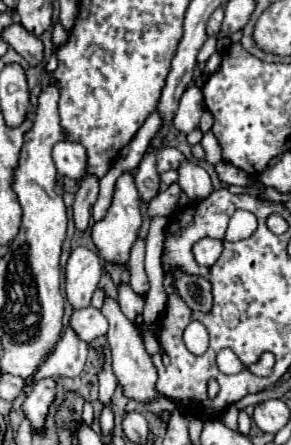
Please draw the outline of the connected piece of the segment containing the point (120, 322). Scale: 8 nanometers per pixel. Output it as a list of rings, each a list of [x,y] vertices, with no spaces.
[[[107,298],[105,300],[105,306],[103,306],[103,316],[109,320],[109,332],[107,332],[107,340],[109,340],[109,346],[111,346],[111,354],[113,354],[113,372],[117,376],[117,382],[119,386],[123,388],[123,394],[129,398],[129,400],[135,400],[135,402],[143,402],[143,404],[149,404],[153,402],[159,392],[157,392],[157,368],[155,364],[151,362],[151,356],[147,354],[145,350],[145,344],[143,344],[143,338],[141,338],[141,332],[135,328],[135,324],[131,320],[127,320],[127,316],[117,308],[117,302]]]

